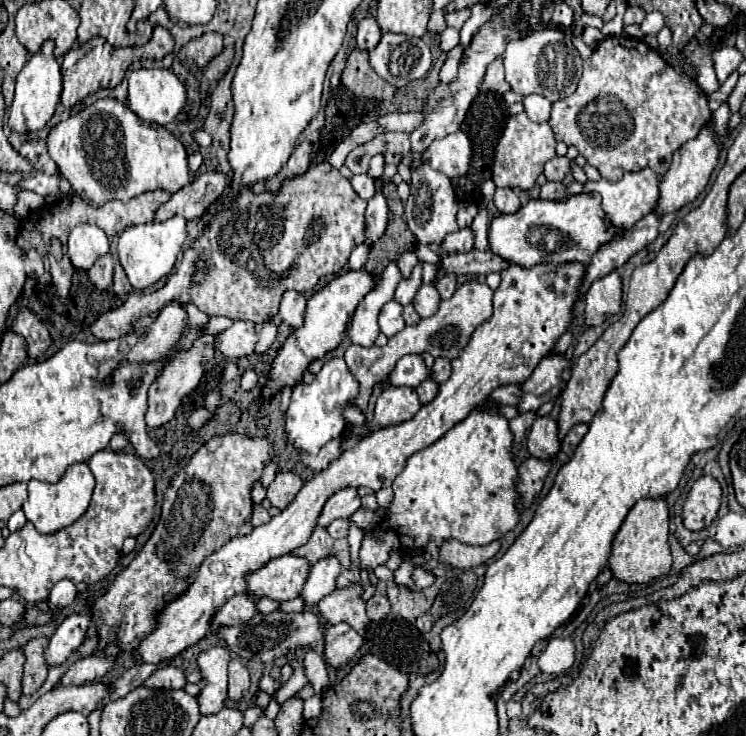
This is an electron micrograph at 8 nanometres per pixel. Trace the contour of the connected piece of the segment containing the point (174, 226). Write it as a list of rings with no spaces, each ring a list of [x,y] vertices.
[[[171,217],[163,223],[143,223],[143,225],[127,227],[119,235],[117,255],[119,255],[121,267],[127,273],[127,279],[131,283],[131,287],[135,291],[141,291],[145,287],[155,285],[161,277],[169,275],[185,239],[187,239],[187,227],[185,227],[183,217]]]

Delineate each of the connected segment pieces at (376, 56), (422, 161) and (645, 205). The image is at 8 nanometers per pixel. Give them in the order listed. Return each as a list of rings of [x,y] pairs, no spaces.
[[[385,33],[379,45],[369,51],[371,67],[393,87],[403,87],[423,77],[431,67],[431,51],[423,39]]]
[[[455,131],[443,139],[435,139],[425,151],[403,155],[401,163],[409,169],[429,165],[447,177],[461,177],[469,169],[471,141],[463,131]]]
[[[641,169],[641,171],[635,171],[635,173],[625,173],[623,179],[619,179],[617,183],[611,183],[607,179],[585,181],[585,183],[573,181],[573,183],[567,185],[565,197],[561,201],[567,201],[569,197],[579,195],[579,193],[599,193],[605,217],[619,231],[631,229],[631,225],[635,225],[639,219],[643,219],[647,213],[651,213],[655,203],[657,203],[657,201],[653,201],[653,171],[651,169]]]

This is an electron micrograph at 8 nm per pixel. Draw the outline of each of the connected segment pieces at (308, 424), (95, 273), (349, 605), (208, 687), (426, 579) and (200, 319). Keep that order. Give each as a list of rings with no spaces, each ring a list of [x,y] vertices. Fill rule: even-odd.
[[[333,357],[323,363],[323,369],[315,375],[309,385],[295,385],[289,409],[285,413],[285,431],[295,449],[303,449],[307,453],[317,453],[329,439],[335,439],[343,433],[345,419],[341,417],[341,407],[349,403],[359,393],[359,385],[349,373],[343,357]]]
[[[111,253],[101,255],[93,267],[89,269],[89,281],[97,287],[97,289],[109,289],[111,287],[111,279],[113,279],[113,267],[115,267],[115,259]]]
[[[353,583],[353,587],[345,589],[335,589],[323,601],[319,601],[319,615],[327,625],[349,623],[357,633],[363,633],[369,619],[365,613],[365,601],[361,599],[361,593],[363,587],[359,583]]]
[[[215,645],[197,657],[197,667],[201,679],[205,679],[205,687],[197,695],[201,715],[217,713],[227,699],[227,663],[231,655],[225,647]]]
[[[415,569],[413,571],[413,581],[415,581],[417,589],[425,589],[427,585],[431,585],[431,581],[435,581],[435,577],[429,575],[429,573],[425,573],[423,569]]]
[[[183,305],[183,309],[185,309],[185,313],[187,313],[187,319],[185,319],[185,325],[187,327],[199,327],[199,325],[203,325],[209,317],[203,313],[203,311],[199,311],[199,309],[195,309],[193,305]]]

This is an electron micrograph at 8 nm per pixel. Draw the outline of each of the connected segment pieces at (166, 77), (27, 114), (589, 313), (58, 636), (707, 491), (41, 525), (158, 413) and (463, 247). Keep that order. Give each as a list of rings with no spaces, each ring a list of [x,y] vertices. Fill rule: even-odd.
[[[137,69],[131,71],[129,75],[127,103],[137,113],[139,119],[167,125],[179,115],[181,107],[185,105],[185,99],[187,99],[185,85],[177,79],[177,75],[171,69]]]
[[[47,39],[41,45],[41,49],[35,55],[31,55],[31,59],[27,61],[27,65],[21,69],[21,73],[17,77],[15,99],[13,99],[11,113],[9,113],[9,127],[13,131],[19,131],[19,133],[37,131],[55,113],[55,107],[57,107],[57,103],[61,99],[61,91],[63,91],[63,77],[61,77],[61,65],[57,63],[53,49],[55,49],[55,43],[51,39]]]
[[[617,271],[591,283],[585,295],[585,325],[595,327],[621,311],[621,277]]]
[[[89,613],[69,615],[49,639],[49,647],[45,649],[45,661],[49,665],[61,665],[87,637],[87,627],[91,623]]]
[[[711,475],[699,477],[683,503],[683,525],[691,531],[699,531],[711,525],[719,511],[719,505],[721,485]]]
[[[73,463],[61,481],[57,483],[43,483],[43,481],[29,481],[29,499],[23,503],[23,511],[27,519],[35,525],[39,533],[51,535],[57,533],[71,523],[75,523],[89,507],[91,495],[95,489],[95,477],[87,463]]]
[[[201,337],[199,341],[195,341],[195,345],[189,351],[175,353],[171,365],[167,365],[167,369],[163,369],[163,373],[157,377],[155,385],[151,385],[151,389],[149,389],[149,409],[145,415],[147,427],[161,427],[173,419],[177,407],[181,405],[181,399],[199,385],[199,379],[203,377],[205,365],[213,357],[213,349],[215,349],[215,339]]]
[[[463,227],[455,233],[451,233],[451,237],[447,237],[447,241],[443,241],[441,251],[443,253],[453,253],[453,251],[471,251],[475,243],[475,233],[471,227]]]

